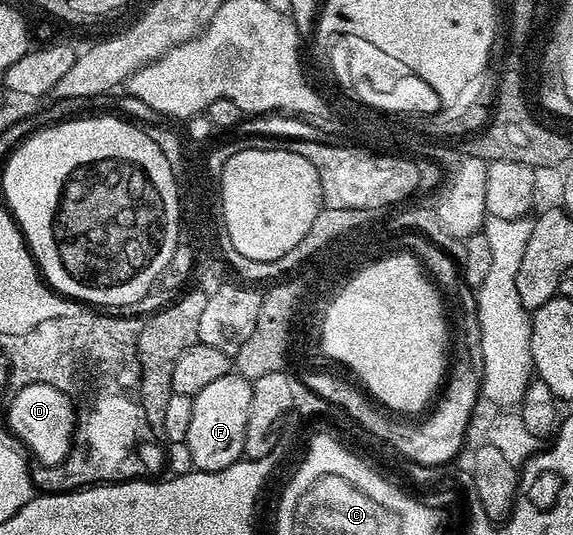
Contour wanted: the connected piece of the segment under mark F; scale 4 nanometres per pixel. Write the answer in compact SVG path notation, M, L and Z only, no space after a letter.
M231 373L200 389L198 395L193 396L192 421L188 424L188 437L185 443L192 453L192 461L199 471L219 471L228 469L228 465L243 458L244 433L248 429L248 409L252 409L252 382L242 375Z

